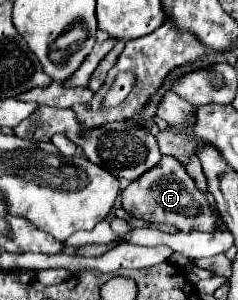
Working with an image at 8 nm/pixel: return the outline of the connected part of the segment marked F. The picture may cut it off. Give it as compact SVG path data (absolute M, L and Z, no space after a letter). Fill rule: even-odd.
M168 155L124 189L122 207L138 219L158 225L170 223L180 231L216 231L220 227L220 217L212 211L206 195L196 187L196 181L186 173L182 163Z

